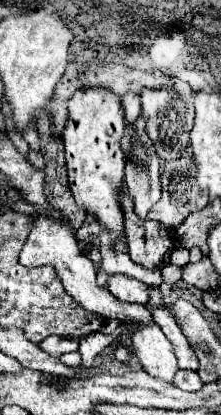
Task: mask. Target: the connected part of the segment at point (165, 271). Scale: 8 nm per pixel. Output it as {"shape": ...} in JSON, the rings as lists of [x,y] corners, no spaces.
{"shape":[[[171,263],[165,265],[161,269],[163,282],[160,285],[160,290],[163,298],[170,294],[172,285],[181,279],[181,269],[181,267],[178,267]]]}

